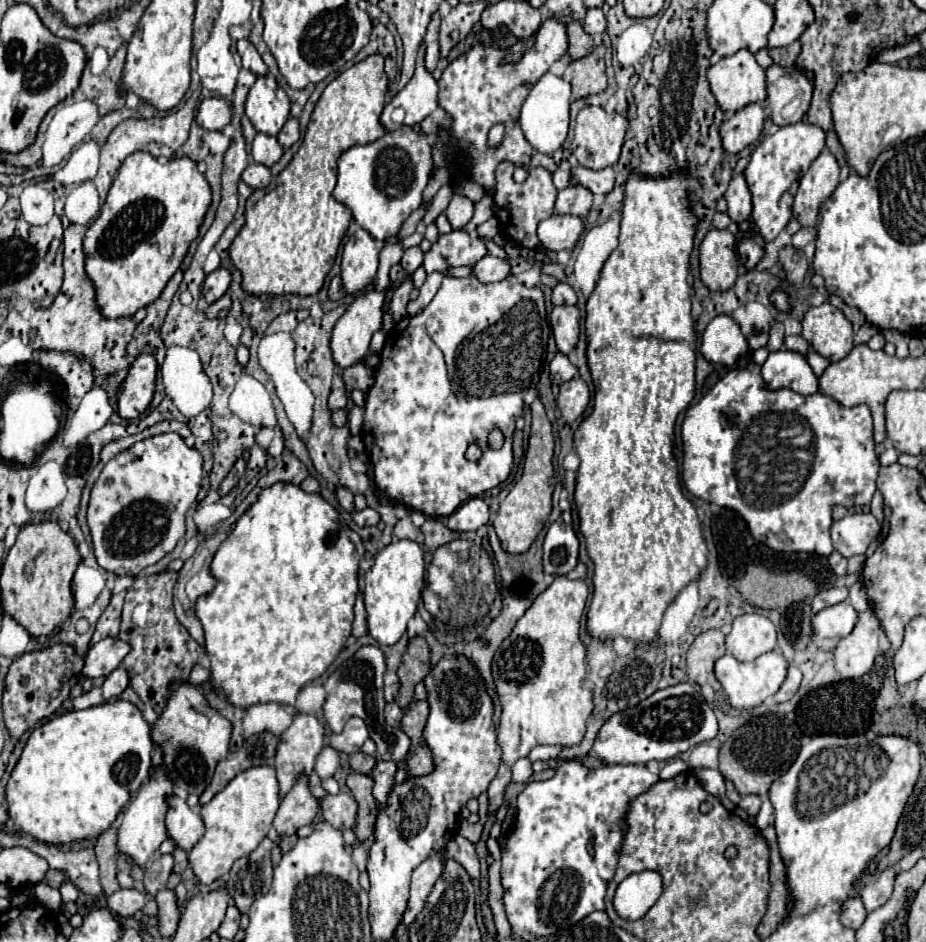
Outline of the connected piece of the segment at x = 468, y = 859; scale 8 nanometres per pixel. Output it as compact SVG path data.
M457 835L445 849L445 859L453 859L465 867L465 871L473 877L479 879L479 859L475 853L475 847L471 841L467 841L463 835Z

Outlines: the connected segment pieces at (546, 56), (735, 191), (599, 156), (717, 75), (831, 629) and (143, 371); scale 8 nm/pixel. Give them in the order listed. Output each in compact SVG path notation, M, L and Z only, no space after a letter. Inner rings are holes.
M547 19L535 39L535 45L523 53L523 57L511 65L503 63L507 55L505 49L497 45L477 43L467 49L463 55L453 59L439 79L439 107L451 117L451 127L445 129L449 133L449 143L455 147L453 165L453 183L471 179L479 183L485 191L493 191L495 187L495 167L501 161L511 161L521 167L531 159L531 145L523 137L517 115L521 111L527 93L543 77L549 67L567 53L567 31L557 19ZM493 125L505 125L505 135L499 147L487 145L487 133Z
M735 175L725 191L725 201L729 207L729 217L735 223L745 221L751 215L751 193L747 189L745 177L743 175Z
M583 107L575 119L573 155L579 165L589 169L605 169L617 163L629 121L617 113L605 113L603 107Z
M739 49L735 55L723 57L719 63L711 65L711 69L707 69L707 81L711 85L711 93L715 95L719 109L723 109L725 113L735 113L735 111L743 109L745 105L761 103L767 97L765 69L755 61L753 53L749 53L747 49Z
M847 601L825 607L811 619L813 629L811 641L815 647L829 653L845 635L851 633L855 623L857 623L857 611Z
M139 355L127 377L123 379L123 389L117 395L117 415L123 419L135 419L149 407L155 391L157 361L153 355Z

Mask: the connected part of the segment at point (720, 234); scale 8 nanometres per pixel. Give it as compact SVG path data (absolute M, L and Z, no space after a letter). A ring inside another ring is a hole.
M711 229L705 235L699 247L699 271L703 285L711 291L725 291L735 285L739 273L739 261L735 253L735 235L729 229Z

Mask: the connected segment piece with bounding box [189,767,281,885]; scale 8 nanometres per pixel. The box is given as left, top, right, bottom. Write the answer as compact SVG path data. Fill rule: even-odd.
M251 767L239 773L221 793L209 803L201 805L201 819L205 823L203 837L189 851L189 865L203 885L211 885L219 875L229 873L235 859L251 853L259 841L273 827L273 817L279 807L279 783L275 769Z

